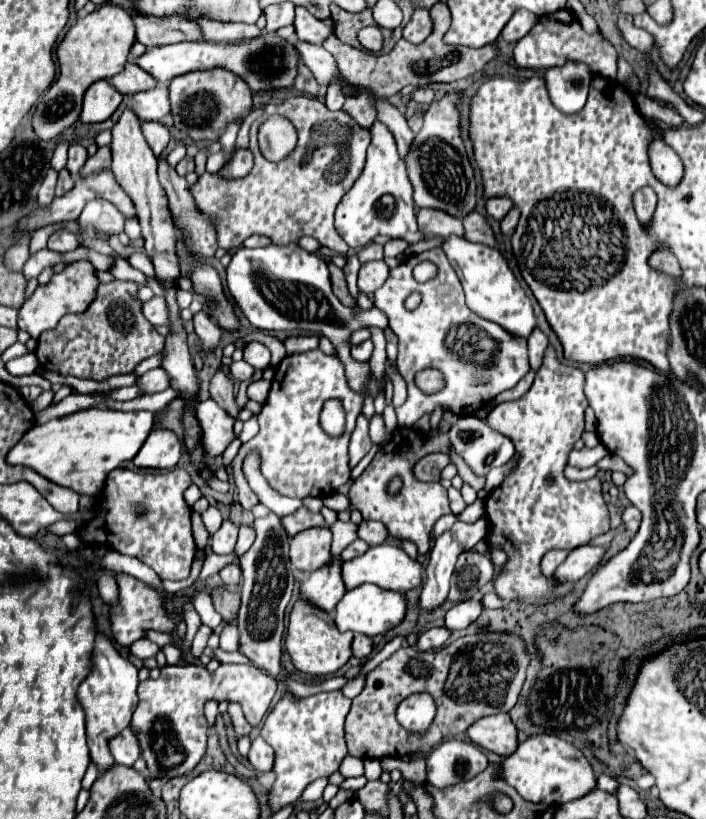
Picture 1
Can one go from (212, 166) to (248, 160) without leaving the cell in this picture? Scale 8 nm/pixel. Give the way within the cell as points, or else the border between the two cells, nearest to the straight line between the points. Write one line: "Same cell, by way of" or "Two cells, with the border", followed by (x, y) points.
Two cells, with the border (217, 174), (218, 171), (220, 171), (220, 169), (222, 169), (225, 166), (225, 164), (227, 164), (234, 158), (234, 151)

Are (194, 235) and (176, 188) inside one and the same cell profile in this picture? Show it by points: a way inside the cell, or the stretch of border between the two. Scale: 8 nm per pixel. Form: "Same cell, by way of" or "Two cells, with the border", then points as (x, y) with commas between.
Same cell, by way of (184, 203)

